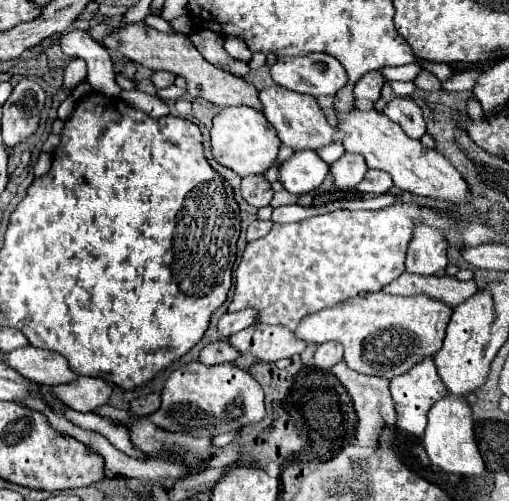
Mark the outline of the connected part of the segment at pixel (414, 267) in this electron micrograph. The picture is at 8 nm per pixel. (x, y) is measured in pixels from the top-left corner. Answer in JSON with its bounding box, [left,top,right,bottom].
[406,225,448,275]

